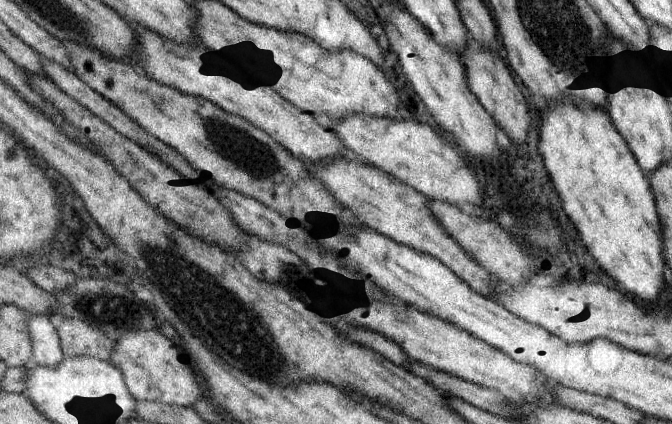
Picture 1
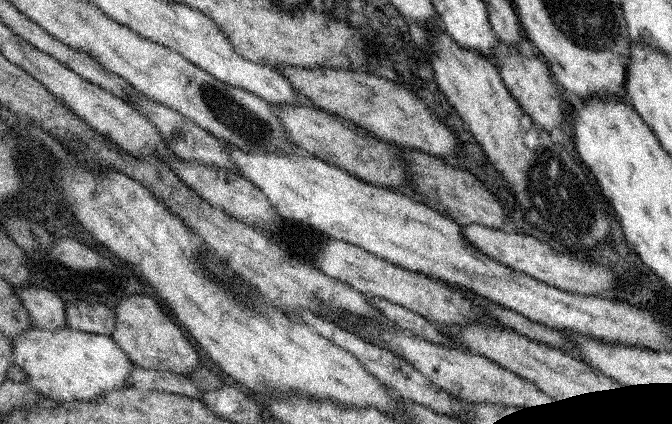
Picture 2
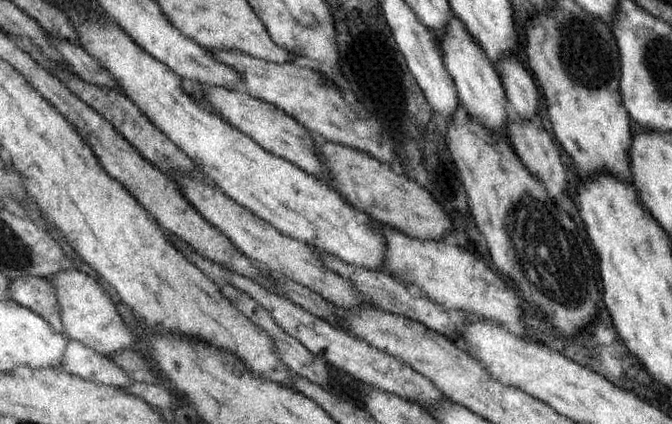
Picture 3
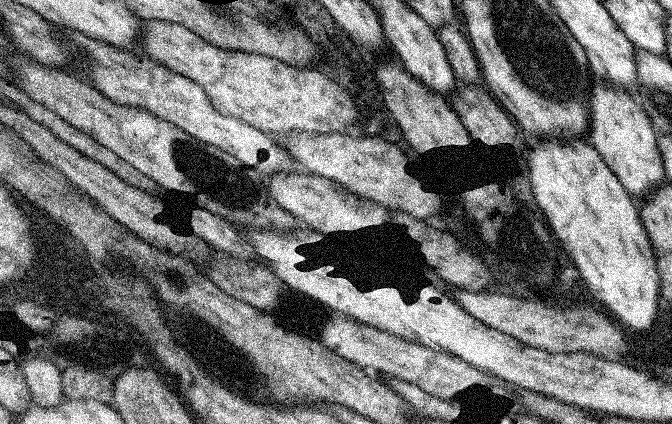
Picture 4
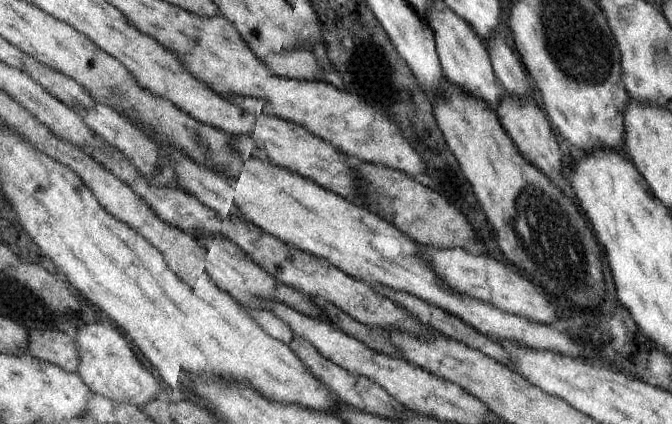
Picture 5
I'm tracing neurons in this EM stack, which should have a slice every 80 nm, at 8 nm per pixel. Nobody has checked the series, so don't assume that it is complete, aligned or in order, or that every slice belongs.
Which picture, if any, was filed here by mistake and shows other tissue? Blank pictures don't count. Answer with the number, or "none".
none

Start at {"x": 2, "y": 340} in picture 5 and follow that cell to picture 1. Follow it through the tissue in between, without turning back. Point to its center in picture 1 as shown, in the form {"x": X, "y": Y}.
{"x": 48, "y": 351}

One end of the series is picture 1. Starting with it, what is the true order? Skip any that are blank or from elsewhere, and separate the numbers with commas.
1, 4, 2, 5, 3

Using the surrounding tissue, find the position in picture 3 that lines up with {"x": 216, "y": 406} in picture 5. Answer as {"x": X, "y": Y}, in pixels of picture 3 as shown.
{"x": 199, "y": 390}

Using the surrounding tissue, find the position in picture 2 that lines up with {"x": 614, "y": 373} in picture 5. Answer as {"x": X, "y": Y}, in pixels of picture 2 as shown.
{"x": 636, "y": 339}

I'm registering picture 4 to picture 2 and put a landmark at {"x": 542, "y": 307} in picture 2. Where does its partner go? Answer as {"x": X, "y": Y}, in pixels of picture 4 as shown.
{"x": 508, "y": 364}

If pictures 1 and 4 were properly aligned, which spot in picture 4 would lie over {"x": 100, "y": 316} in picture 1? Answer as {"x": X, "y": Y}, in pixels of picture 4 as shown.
{"x": 109, "y": 362}

